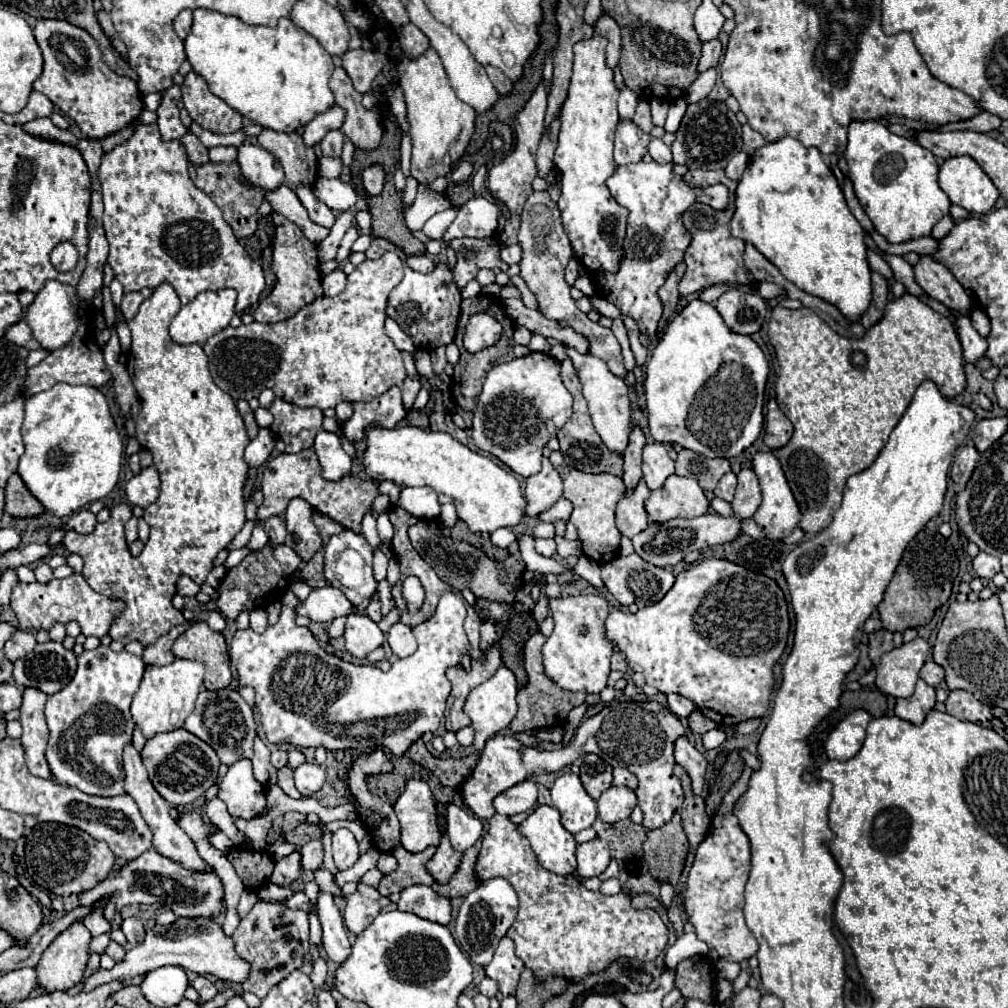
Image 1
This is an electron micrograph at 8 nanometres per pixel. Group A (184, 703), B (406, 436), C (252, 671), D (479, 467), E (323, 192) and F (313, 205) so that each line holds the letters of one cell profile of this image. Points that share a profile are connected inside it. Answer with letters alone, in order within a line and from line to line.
A
B D
C
E
F

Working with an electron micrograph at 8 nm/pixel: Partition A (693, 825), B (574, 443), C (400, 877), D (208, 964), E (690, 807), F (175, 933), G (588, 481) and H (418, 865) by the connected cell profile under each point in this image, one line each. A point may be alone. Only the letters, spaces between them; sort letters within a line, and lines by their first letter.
A E
B
C H
D F
G

